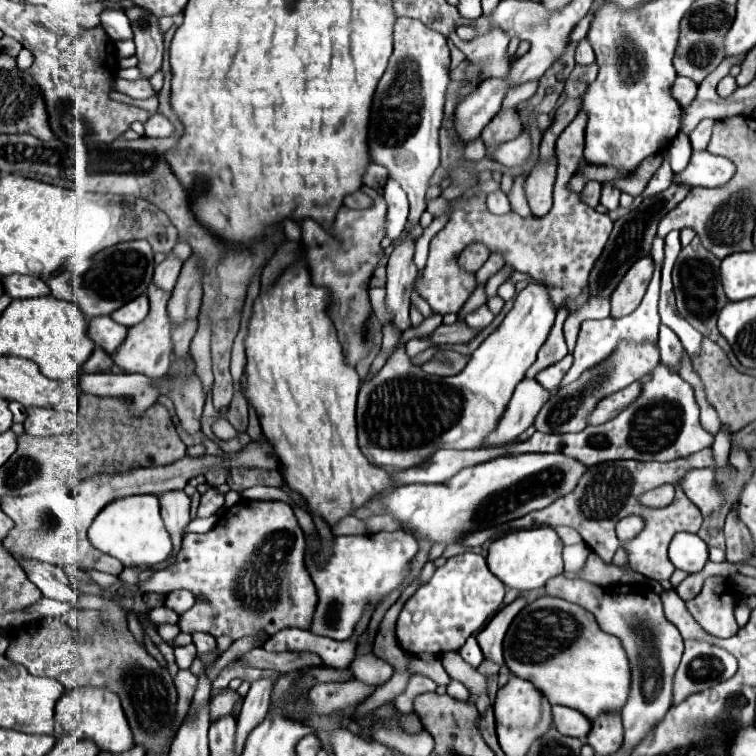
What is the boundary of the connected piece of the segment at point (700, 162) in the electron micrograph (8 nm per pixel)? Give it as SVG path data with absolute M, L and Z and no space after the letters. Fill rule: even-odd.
M693 151L687 169L673 177L689 187L717 187L733 177L733 163L727 158L711 155L709 151Z

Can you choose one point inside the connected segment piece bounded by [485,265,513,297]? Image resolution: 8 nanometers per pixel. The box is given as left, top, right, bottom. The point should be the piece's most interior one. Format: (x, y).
(504, 273)

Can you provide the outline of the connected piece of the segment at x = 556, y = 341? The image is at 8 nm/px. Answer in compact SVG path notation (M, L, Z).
M561 309L557 313L557 319L549 331L547 343L543 343L543 347L539 349L537 361L531 365L531 369L527 371L527 378L534 378L541 369L561 361L567 355L567 345L565 345L565 337L563 337L563 321L567 319L567 311Z

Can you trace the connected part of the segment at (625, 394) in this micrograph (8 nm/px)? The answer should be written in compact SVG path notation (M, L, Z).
M635 381L635 383L631 383L629 387L621 389L619 393L613 393L613 395L605 397L605 399L595 407L595 411L591 413L589 423L591 423L591 425L607 423L607 421L613 419L615 415L619 415L629 403L633 403L633 401L639 397L639 391L641 391L641 383Z

